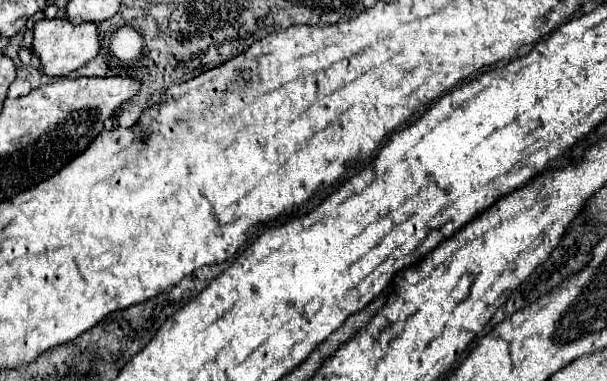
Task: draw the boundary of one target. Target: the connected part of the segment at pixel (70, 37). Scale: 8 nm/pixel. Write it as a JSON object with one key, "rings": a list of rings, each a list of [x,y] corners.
{"rings":[[[55,17],[55,19],[37,21],[33,33],[35,39],[31,49],[39,57],[43,73],[49,77],[65,77],[83,67],[85,63],[89,63],[99,53],[99,33],[93,23],[71,25],[65,17]]]}

